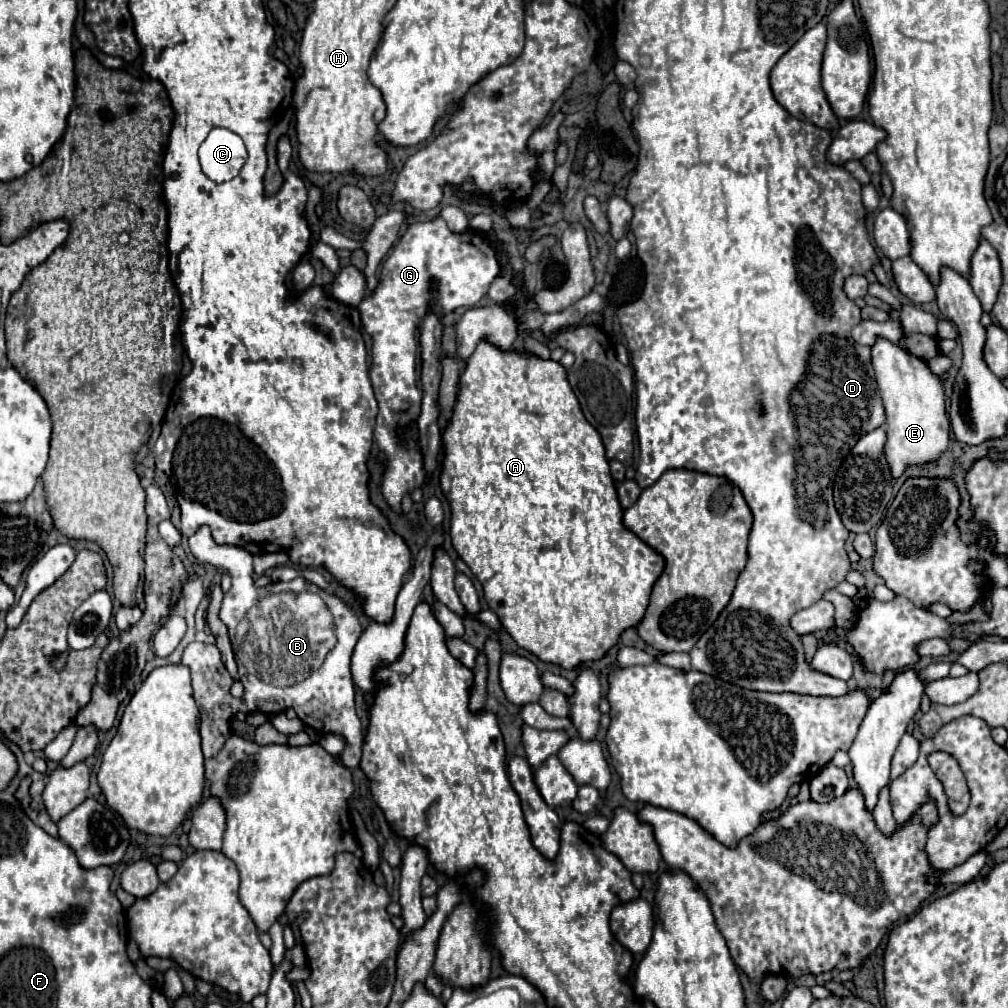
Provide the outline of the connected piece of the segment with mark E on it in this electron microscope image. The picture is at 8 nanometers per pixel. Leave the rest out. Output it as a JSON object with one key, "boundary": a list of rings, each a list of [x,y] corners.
{"boundary":[[[887,338],[875,340],[871,346],[871,362],[887,412],[885,456],[891,472],[899,476],[909,464],[925,464],[939,458],[949,444],[949,418],[939,376],[929,370],[929,364],[923,358],[917,358]]]}

